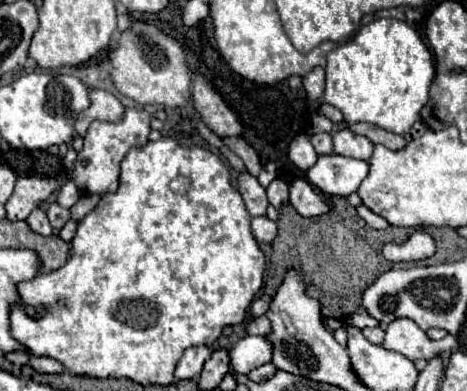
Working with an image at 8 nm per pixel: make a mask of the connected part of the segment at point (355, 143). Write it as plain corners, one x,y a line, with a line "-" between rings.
348,129
334,133
332,143
334,143
334,153
344,157
354,157
354,159
368,159
374,149
374,143
370,139
356,135

